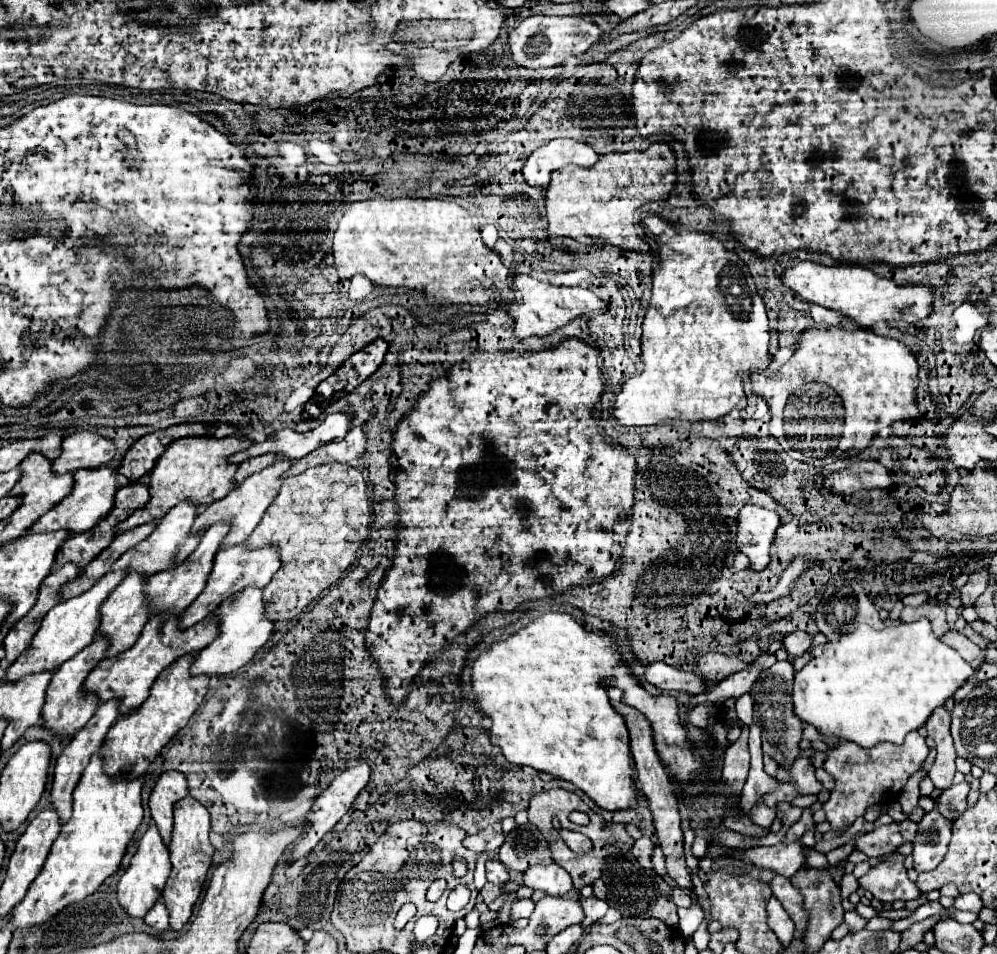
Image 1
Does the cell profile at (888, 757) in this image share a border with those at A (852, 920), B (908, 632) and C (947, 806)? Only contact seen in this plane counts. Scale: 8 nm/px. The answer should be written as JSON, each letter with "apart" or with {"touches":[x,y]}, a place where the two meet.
{"A":"apart","B":{"touches":[878,743]},"C":"apart"}

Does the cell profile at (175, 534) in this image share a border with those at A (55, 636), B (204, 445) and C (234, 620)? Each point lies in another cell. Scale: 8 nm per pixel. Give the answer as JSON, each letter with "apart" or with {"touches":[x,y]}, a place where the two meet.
{"A":{"touches":[120,569]},"B":{"touches":[177,503]},"C":"apart"}

